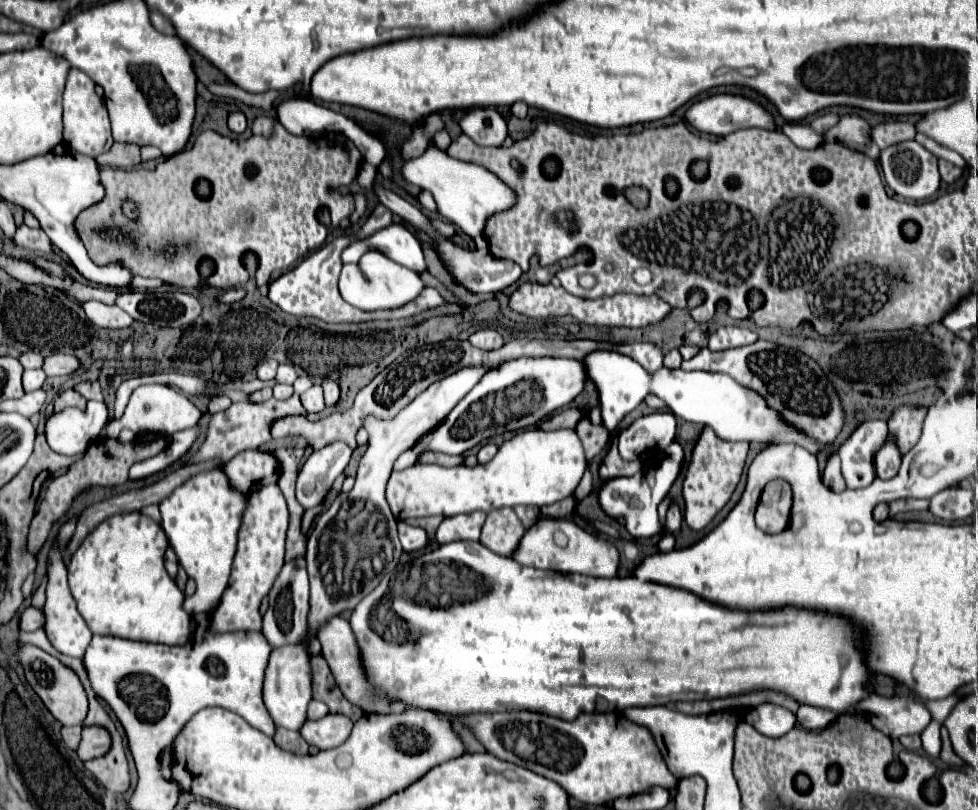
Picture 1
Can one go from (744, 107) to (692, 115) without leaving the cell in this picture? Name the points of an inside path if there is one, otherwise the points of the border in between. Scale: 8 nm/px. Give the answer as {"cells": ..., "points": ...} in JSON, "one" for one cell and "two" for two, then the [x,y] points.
{"cells":"one","points":[[721,101]]}

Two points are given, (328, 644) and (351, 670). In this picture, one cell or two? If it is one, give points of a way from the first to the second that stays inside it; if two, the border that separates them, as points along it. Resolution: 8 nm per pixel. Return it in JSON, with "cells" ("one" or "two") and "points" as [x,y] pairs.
{"cells":"one","points":[[330,645]]}

